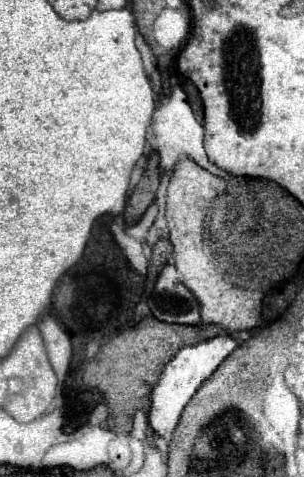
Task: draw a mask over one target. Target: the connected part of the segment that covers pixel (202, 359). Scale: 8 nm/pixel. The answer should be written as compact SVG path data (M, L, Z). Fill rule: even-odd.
M218 335L212 337L208 341L196 343L196 345L186 345L182 347L174 359L170 363L166 363L158 383L152 389L152 405L150 405L150 413L148 413L148 421L150 427L158 433L158 435L170 435L180 419L180 413L184 409L184 405L192 399L192 395L196 393L196 389L220 367L220 363L236 349L236 341L228 335Z

